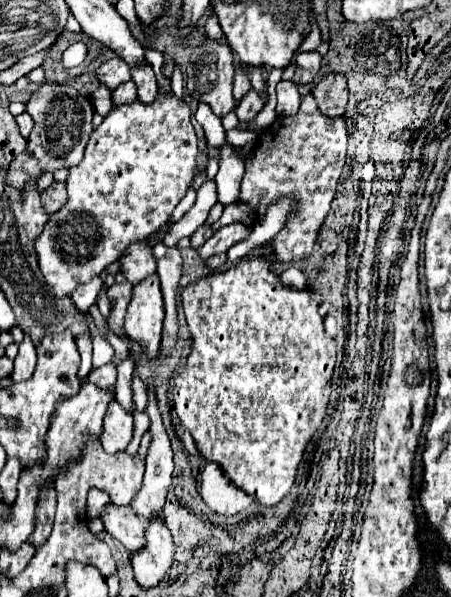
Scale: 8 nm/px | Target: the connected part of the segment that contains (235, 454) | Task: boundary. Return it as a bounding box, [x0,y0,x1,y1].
[172,258,336,506]

